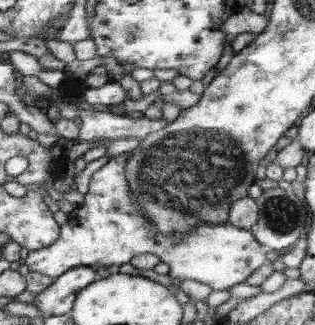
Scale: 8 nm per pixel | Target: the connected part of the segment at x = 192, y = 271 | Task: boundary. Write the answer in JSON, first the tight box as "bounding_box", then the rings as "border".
{"bounding_box":[24,153,266,291],"border":[[[125,153],[114,157],[105,163],[99,170],[90,177],[89,189],[84,194],[84,201],[81,207],[76,208],[68,223],[62,225],[57,242],[39,251],[30,250],[24,262],[32,272],[39,272],[46,276],[56,278],[65,272],[82,266],[120,266],[129,263],[134,256],[139,254],[155,254],[160,258],[160,262],[165,262],[169,266],[168,275],[171,278],[183,280],[197,280],[208,284],[212,291],[228,290],[235,284],[242,284],[257,268],[266,262],[266,250],[257,240],[251,230],[236,228],[230,222],[226,224],[208,224],[202,222],[198,228],[188,232],[184,238],[166,238],[162,232],[156,230],[156,226],[142,216],[140,208],[132,202],[130,196],[130,184],[126,180],[126,162],[131,156]]]}

